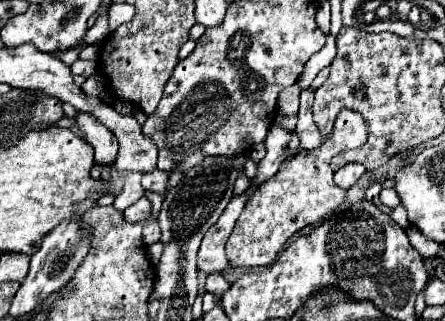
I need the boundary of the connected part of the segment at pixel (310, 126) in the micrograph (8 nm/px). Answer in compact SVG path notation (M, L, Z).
M311 87L301 91L301 107L299 107L299 115L297 115L299 121L297 121L297 129L295 129L295 133L301 139L301 149L315 149L321 143L319 129L311 117L313 95L315 95L315 91Z

